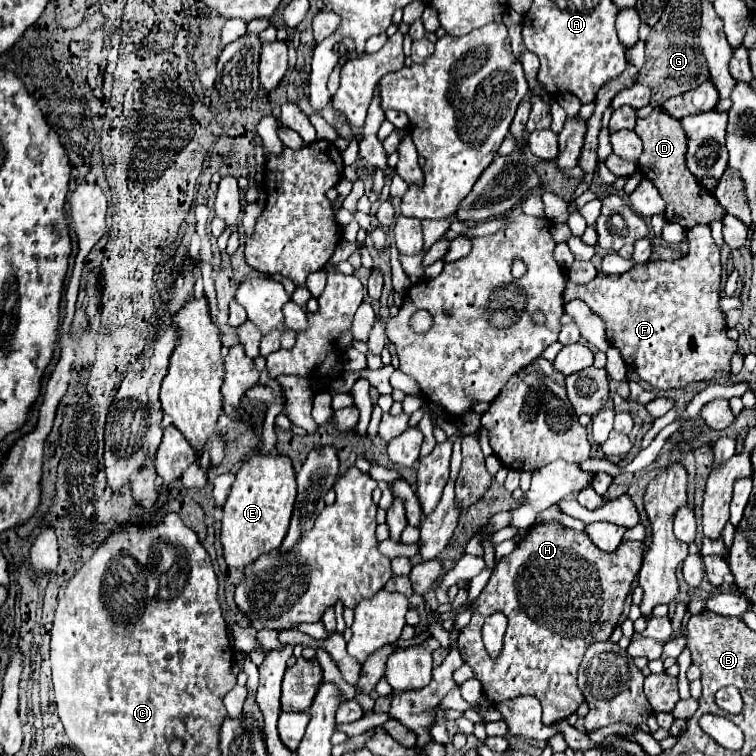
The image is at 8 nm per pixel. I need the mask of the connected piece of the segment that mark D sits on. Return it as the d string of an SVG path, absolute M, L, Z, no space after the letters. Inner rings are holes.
M655 107L649 117L637 119L635 133L643 141L643 153L637 161L639 169L643 171L643 177L647 177L665 199L665 221L667 223L679 223L683 229L691 229L695 225L711 225L713 221L723 221L723 207L719 207L719 201L715 195L705 189L695 175L687 169L687 135L681 127L681 121L667 115L661 107Z

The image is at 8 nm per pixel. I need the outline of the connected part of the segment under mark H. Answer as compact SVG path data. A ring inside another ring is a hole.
M559 523L531 527L525 541L497 561L489 583L473 601L471 623L457 639L457 649L481 681L485 699L497 705L521 695L533 695L541 701L545 725L573 715L585 703L577 687L579 663L591 643L607 641L613 633L631 583L643 565L643 551L643 541L623 541L617 551L605 553L587 535ZM483 605L487 605L485 617L491 615L489 611L501 611L509 619L499 659L490 657L481 639Z

